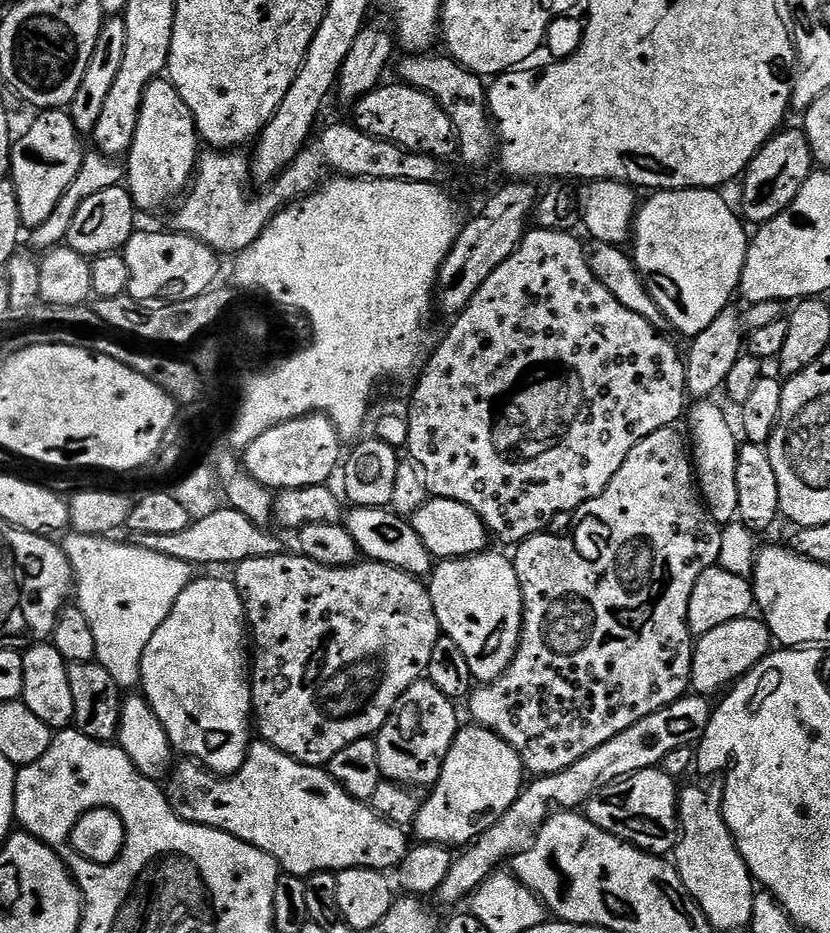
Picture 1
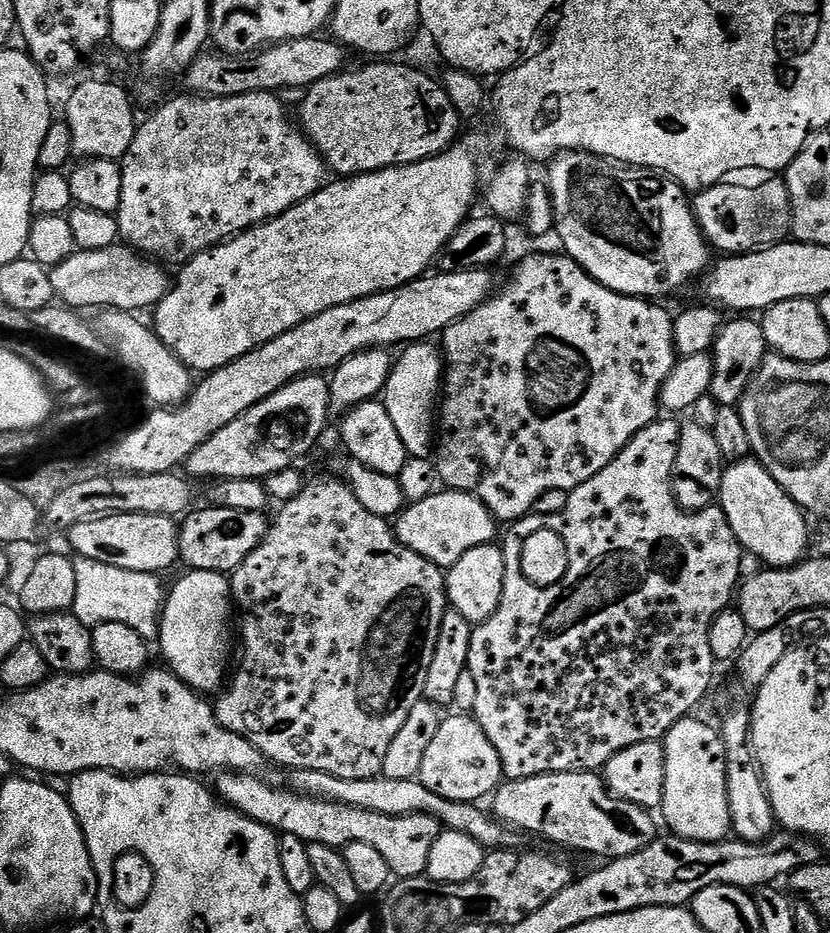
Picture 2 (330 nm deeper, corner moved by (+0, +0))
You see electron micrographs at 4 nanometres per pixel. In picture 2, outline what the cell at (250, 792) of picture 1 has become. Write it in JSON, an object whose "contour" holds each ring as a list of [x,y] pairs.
{"contour":[[[222,772],[215,777],[214,791],[221,800],[232,805],[233,808],[246,815],[254,817],[260,824],[265,824],[280,834],[294,834],[308,841],[309,844],[325,844],[331,848],[343,848],[350,842],[370,842],[382,853],[382,858],[390,862],[393,877],[407,878],[410,876],[423,876],[428,871],[430,850],[434,842],[438,842],[442,831],[441,821],[435,816],[428,816],[425,812],[415,812],[409,816],[387,816],[370,810],[358,810],[354,806],[335,804],[333,800],[317,800],[314,796],[301,794],[287,787],[275,788],[264,780],[259,780],[259,775],[250,772]]]}

